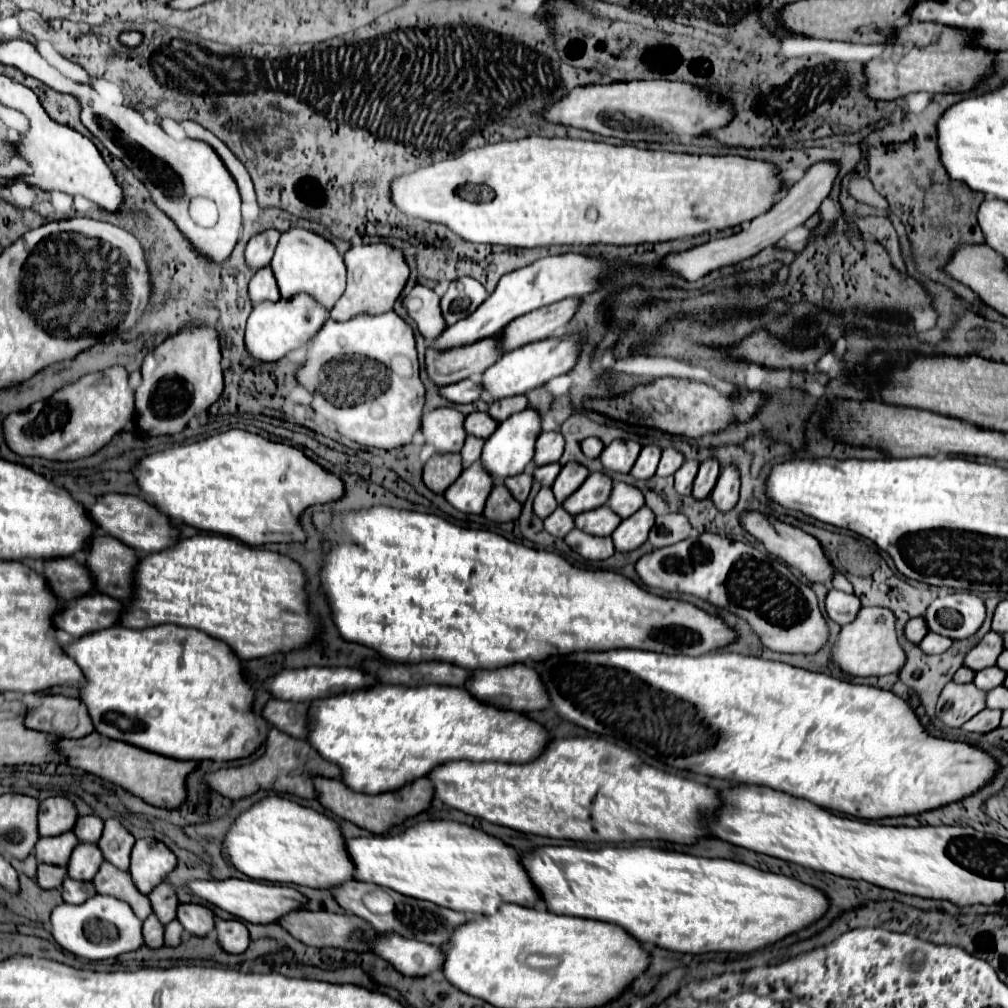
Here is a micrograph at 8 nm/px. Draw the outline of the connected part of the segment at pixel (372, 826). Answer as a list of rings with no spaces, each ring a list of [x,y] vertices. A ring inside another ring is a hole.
[[[317,777],[315,787],[319,791],[319,801],[323,803],[323,807],[331,809],[337,817],[347,819],[375,835],[387,833],[393,825],[401,825],[407,817],[415,817],[415,815],[427,811],[431,807],[433,793],[435,793],[435,791],[431,791],[431,783],[427,783],[427,779],[417,779],[413,785],[409,785],[405,789],[399,789],[393,793],[381,793],[381,795],[355,793],[339,779],[325,779],[325,777]]]

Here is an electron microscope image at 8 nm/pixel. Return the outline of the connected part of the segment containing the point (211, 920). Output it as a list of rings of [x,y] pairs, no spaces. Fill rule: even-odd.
[[[197,903],[179,905],[177,919],[193,935],[207,935],[215,929],[215,915],[205,905],[197,905]]]

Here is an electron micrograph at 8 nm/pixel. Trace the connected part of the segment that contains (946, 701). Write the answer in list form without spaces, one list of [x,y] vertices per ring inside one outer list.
[[[951,681],[945,685],[937,701],[937,717],[949,727],[961,727],[985,709],[985,697],[987,693],[973,683],[957,685]]]

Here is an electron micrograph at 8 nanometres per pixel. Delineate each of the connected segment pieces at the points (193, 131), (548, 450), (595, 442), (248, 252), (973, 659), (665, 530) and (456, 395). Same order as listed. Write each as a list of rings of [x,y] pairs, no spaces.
[[[183,121],[181,125],[183,125],[183,129],[187,131],[187,137],[191,137],[191,139],[203,139],[203,135],[207,135],[207,129],[203,129],[199,123]]]
[[[551,431],[551,433],[541,433],[535,445],[535,465],[545,465],[545,463],[555,463],[561,459],[565,451],[565,439],[561,431]]]
[[[587,437],[583,443],[581,443],[581,449],[587,457],[599,457],[601,451],[603,451],[603,441],[597,439],[597,437]]]
[[[265,229],[257,235],[253,235],[247,243],[247,249],[245,249],[245,259],[247,259],[247,265],[257,271],[261,267],[267,267],[271,257],[273,257],[273,251],[277,247],[277,241],[279,241],[279,231],[277,229]]]
[[[989,631],[981,643],[977,647],[973,647],[967,657],[965,657],[965,665],[971,667],[973,671],[981,671],[987,667],[993,667],[997,663],[997,657],[1003,651],[1003,637],[995,631]]]
[[[667,513],[659,515],[653,529],[649,531],[649,543],[659,549],[673,545],[681,539],[687,539],[691,533],[691,523],[683,513]]]
[[[467,379],[467,381],[459,381],[459,383],[443,387],[441,393],[443,393],[443,397],[447,397],[453,403],[473,403],[481,397],[483,387],[481,387],[481,383]]]

